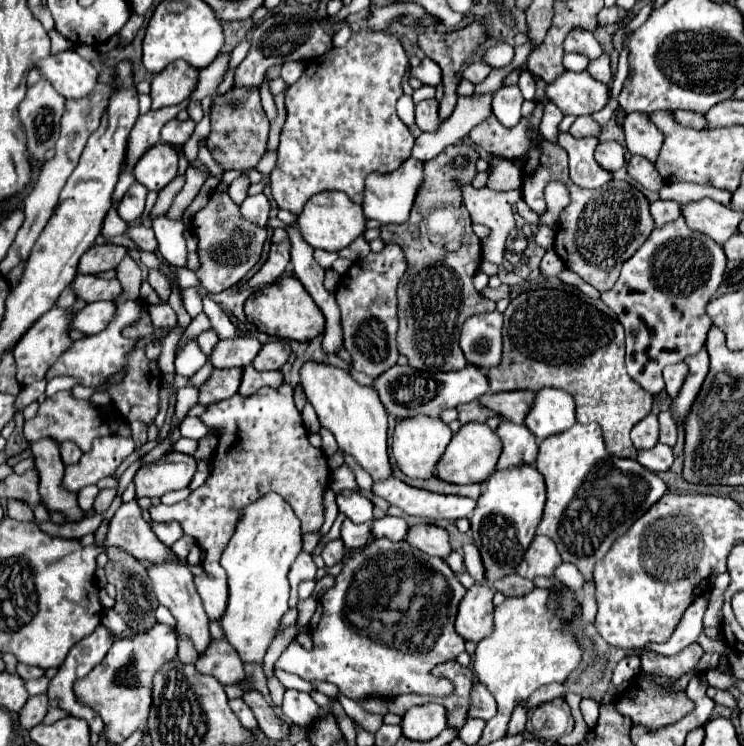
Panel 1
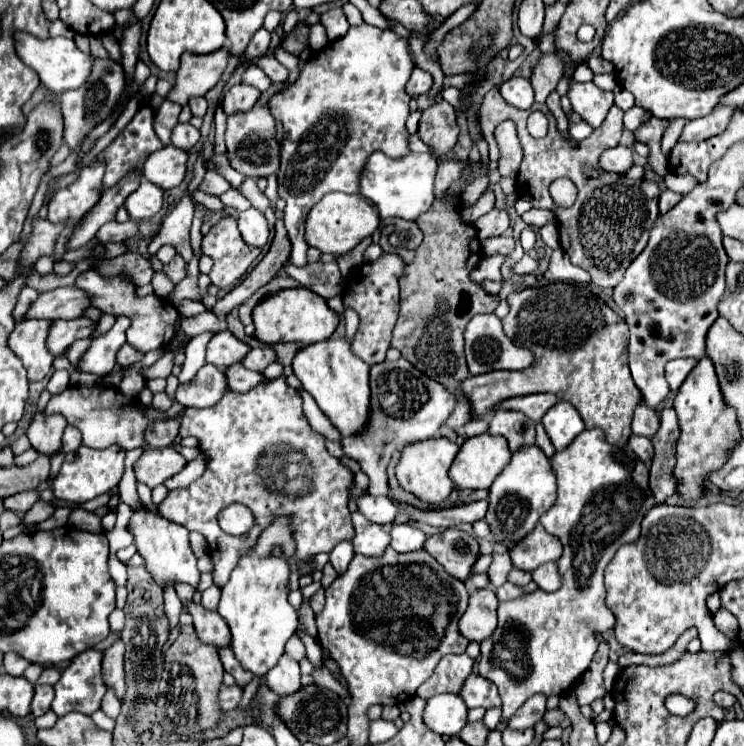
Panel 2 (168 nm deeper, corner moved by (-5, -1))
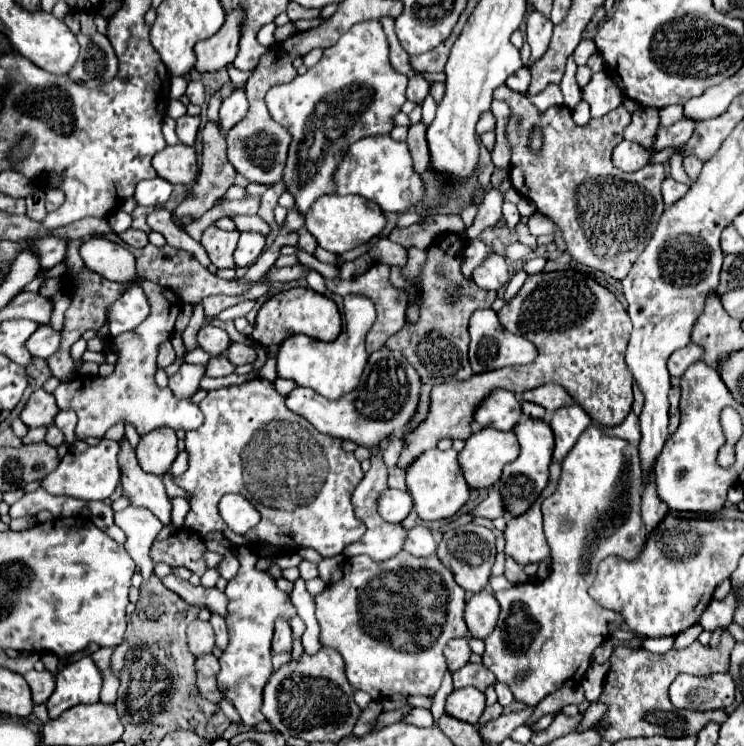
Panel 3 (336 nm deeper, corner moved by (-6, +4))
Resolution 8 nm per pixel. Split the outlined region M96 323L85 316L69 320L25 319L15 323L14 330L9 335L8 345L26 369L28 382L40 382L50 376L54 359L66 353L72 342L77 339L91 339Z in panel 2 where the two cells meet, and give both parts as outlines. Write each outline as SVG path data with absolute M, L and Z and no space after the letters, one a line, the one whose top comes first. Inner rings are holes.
M85 316L69 320L53 320L47 340L47 347L57 357L66 353L72 342L77 339L91 339L96 321Z
M25 319L9 335L8 345L26 369L28 382L40 382L52 372L56 357L47 347L50 326L50 319Z

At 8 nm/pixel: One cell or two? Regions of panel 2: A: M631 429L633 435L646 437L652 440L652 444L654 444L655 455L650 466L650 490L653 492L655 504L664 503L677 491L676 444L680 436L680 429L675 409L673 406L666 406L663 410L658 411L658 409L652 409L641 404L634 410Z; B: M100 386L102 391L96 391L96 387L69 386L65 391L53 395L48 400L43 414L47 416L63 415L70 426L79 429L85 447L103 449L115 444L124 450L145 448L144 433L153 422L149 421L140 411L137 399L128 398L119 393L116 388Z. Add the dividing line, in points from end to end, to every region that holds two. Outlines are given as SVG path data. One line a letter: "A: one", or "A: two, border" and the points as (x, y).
A: two, border (659, 411), (659, 426), (651, 439)
B: one

